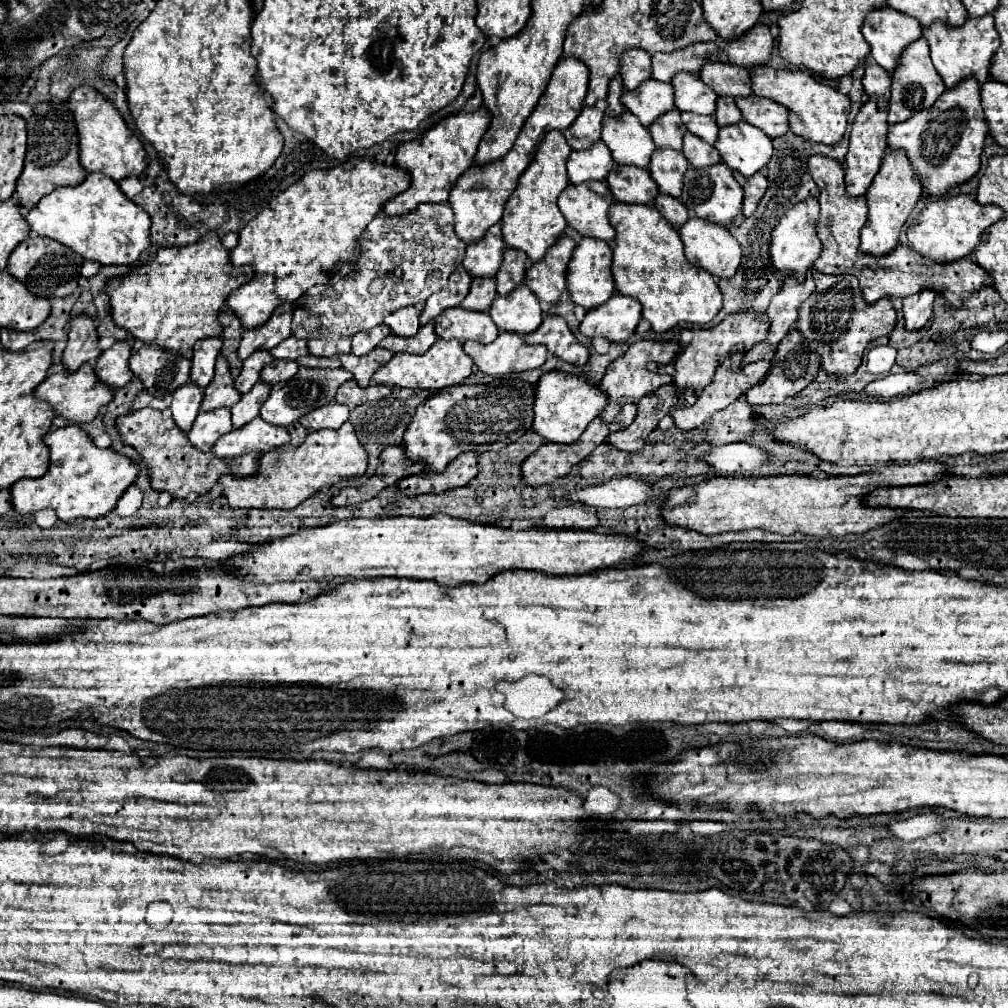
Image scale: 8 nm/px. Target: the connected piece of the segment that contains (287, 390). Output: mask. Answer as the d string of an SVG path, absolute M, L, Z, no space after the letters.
M300 368L298 374L294 376L294 380L288 380L284 384L276 384L270 390L268 400L262 404L260 408L260 418L266 420L268 424L276 424L276 426L290 426L292 422L300 420L306 412L320 408L328 402L334 400L334 394L338 390L340 384L344 384L346 380L350 380L352 374L346 372L344 368L338 370L322 370L322 368Z

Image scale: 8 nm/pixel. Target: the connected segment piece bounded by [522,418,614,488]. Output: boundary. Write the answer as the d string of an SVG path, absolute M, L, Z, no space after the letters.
M596 418L574 444L542 444L522 462L524 482L538 488L566 476L570 468L582 462L598 444L602 444L610 432L614 432L614 428Z

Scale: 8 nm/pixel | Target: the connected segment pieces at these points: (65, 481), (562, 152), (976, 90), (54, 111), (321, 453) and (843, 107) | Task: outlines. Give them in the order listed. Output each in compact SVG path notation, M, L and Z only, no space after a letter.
M77 425L52 430L44 436L44 444L50 450L50 468L42 478L18 480L12 488L12 508L16 514L34 514L44 508L54 508L60 522L70 522L76 518L100 518L114 510L122 492L134 484L138 476L138 466L106 448L96 448L94 442Z
M548 132L532 160L532 164L526 168L526 172L520 176L516 190L510 194L504 216L502 216L502 236L506 246L526 252L530 262L542 262L548 248L564 236L566 232L566 220L556 204L556 198L560 192L570 184L566 174L566 160L570 156L572 148L568 146L562 132Z
M964 80L958 88L946 90L934 108L918 112L902 124L894 124L888 130L888 148L904 150L914 172L918 174L922 188L928 196L942 198L954 186L968 182L980 170L980 156L988 128L984 124L984 112L980 106L980 86L976 80Z
M40 104L28 118L28 152L22 176L16 184L16 200L24 212L32 210L38 200L58 186L78 186L86 178L86 170L78 164L78 134L72 114L60 104Z
M350 422L338 430L316 430L294 450L270 450L262 456L258 472L252 476L220 476L224 496L232 510L236 508L296 508L324 486L358 478L366 472L368 456Z
M758 66L750 72L752 76L752 92L762 98L776 100L790 108L790 126L792 132L820 144L838 144L846 132L848 114L850 114L850 98L838 92L832 86L816 82L804 70L774 70L770 66Z

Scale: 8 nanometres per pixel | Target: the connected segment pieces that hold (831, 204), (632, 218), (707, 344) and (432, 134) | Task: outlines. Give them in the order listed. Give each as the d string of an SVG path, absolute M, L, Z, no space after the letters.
M812 156L808 160L808 172L816 182L820 194L820 218L816 224L818 238L822 240L822 254L814 262L814 268L822 274L852 274L860 280L862 296L866 304L874 304L886 298L906 298L922 288L932 288L944 296L944 300L952 308L960 308L966 300L970 300L980 288L992 286L990 274L972 262L972 258L962 258L948 264L938 264L934 260L922 258L908 246L898 246L886 256L868 256L858 250L860 244L860 220L867 220L868 207L864 198L852 198L844 190L844 168L832 158Z
M614 204L610 224L616 230L612 274L616 290L642 304L642 318L650 322L656 334L662 334L682 322L708 324L722 308L722 294L708 272L694 268L682 252L678 232L652 206Z
M754 312L728 316L726 320L722 320L718 326L714 326L710 330L704 330L704 328L694 330L692 332L692 340L680 348L678 360L658 368L658 372L670 374L678 392L694 390L698 394L712 382L714 370L720 366L720 362L724 358L728 358L734 352L752 350L756 344L760 344L764 340L766 332L768 332L768 318L766 316L756 316Z
M480 106L476 112L464 112L442 120L434 128L430 128L420 140L412 140L402 144L396 150L396 166L410 172L410 186L406 192L398 194L390 202L384 204L382 212L388 216L400 216L406 212L412 212L422 202L448 202L450 190L456 184L456 180L472 166L478 142L482 140L484 132L488 130L490 114L484 106Z

